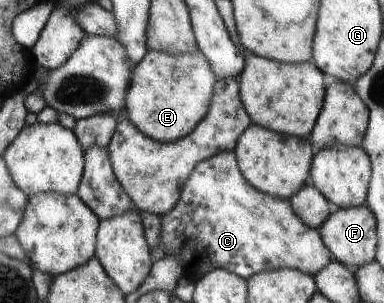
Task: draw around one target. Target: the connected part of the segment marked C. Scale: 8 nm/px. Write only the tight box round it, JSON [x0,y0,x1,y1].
[160,151,334,279]

